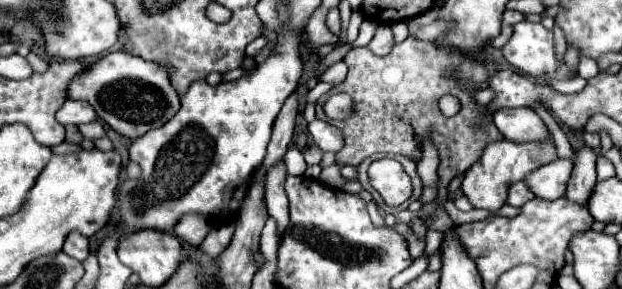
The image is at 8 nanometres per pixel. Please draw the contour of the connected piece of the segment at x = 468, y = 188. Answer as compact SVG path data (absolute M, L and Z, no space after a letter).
M501 140L497 144L489 144L485 148L479 162L475 162L467 172L463 180L463 194L469 198L473 208L483 208L489 212L497 212L507 202L509 186L523 180L527 174L537 170L543 164L549 164L557 158L555 148L549 142L529 142L529 144L513 144L509 140Z

